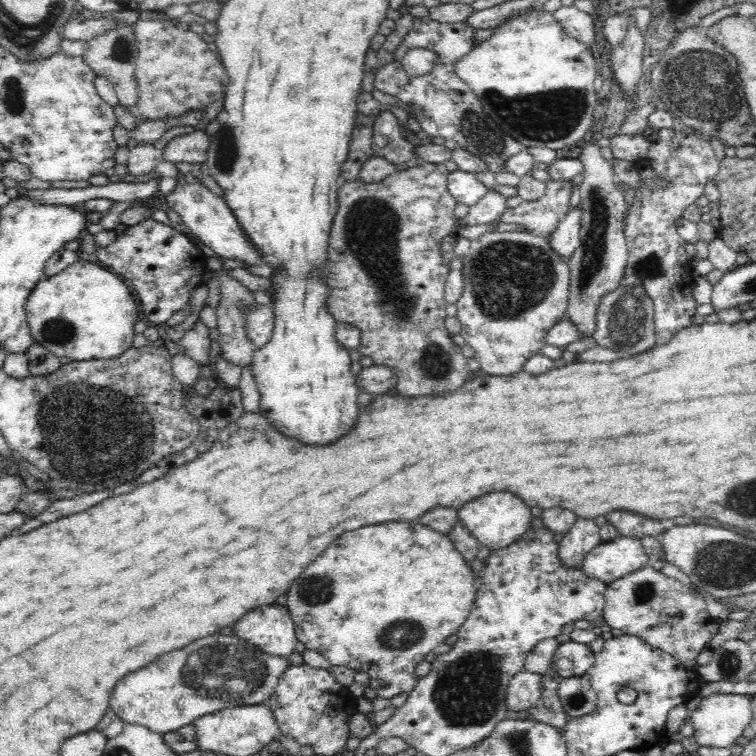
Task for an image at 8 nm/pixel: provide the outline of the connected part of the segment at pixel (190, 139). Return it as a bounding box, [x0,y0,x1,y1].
[163,130,210,162]

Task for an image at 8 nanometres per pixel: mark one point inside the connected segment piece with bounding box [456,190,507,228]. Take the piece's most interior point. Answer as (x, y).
(488, 209)

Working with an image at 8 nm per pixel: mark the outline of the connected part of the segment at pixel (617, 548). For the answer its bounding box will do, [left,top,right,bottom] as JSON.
[580,534,648,583]

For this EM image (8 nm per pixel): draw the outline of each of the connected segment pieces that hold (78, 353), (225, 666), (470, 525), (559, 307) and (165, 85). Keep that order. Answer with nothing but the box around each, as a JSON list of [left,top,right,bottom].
[[26,259,138,361],[110,634,289,734],[458,492,530,550],[457,231,570,377],[129,20,228,124]]

